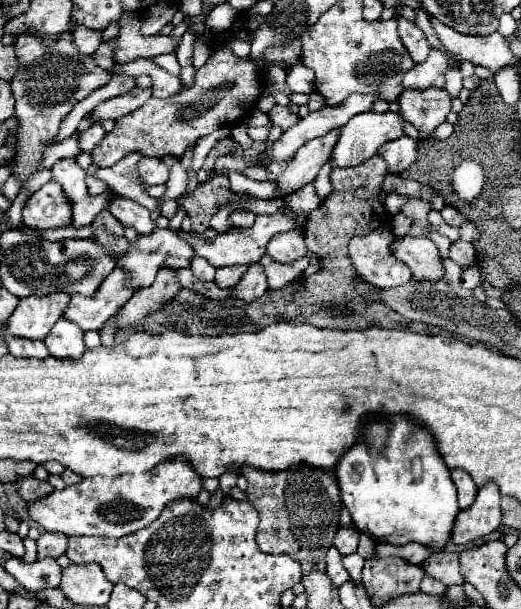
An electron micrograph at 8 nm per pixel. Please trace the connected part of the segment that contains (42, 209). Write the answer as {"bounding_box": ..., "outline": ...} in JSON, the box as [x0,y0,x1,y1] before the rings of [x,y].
{"bounding_box":[24,181,72,229],"outline":[[[48,181],[24,205],[24,225],[32,229],[56,229],[72,223],[72,203],[58,181]]]}

